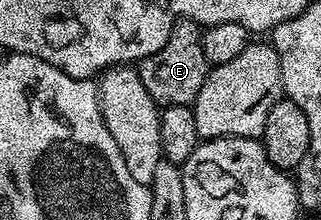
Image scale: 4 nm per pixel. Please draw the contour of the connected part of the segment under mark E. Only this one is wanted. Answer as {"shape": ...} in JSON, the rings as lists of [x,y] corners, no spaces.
{"shape":[[[178,19],[169,26],[166,42],[160,51],[143,57],[136,65],[140,83],[144,83],[144,91],[159,107],[167,105],[193,106],[198,97],[200,87],[204,87],[208,66],[204,59],[202,46],[202,29],[197,21]]]}

